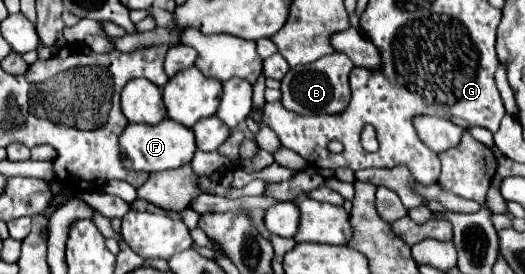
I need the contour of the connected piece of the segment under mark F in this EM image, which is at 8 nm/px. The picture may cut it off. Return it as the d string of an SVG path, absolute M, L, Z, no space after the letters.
M165 118L163 122L151 124L129 124L119 136L119 148L125 156L125 162L131 170L145 170L145 172L163 172L173 170L189 162L195 154L195 136L193 130Z

